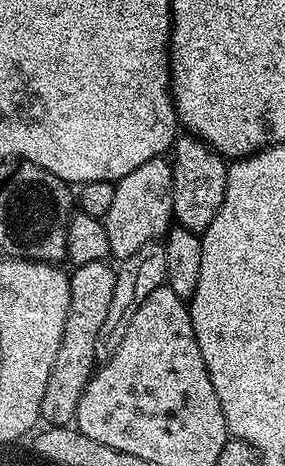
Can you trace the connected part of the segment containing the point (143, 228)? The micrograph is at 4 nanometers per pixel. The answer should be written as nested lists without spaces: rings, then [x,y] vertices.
[[[164,156],[147,159],[143,167],[135,167],[131,175],[123,175],[115,183],[115,199],[111,211],[103,219],[107,231],[109,257],[126,261],[139,247],[160,242],[174,224],[172,164]]]

